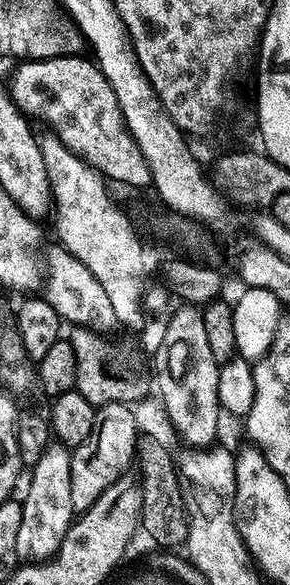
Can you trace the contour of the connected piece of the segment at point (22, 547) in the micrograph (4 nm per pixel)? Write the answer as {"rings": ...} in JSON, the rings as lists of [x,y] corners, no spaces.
{"rings":[[[50,444],[42,452],[38,462],[31,466],[33,475],[29,478],[25,496],[20,499],[23,520],[20,521],[19,536],[16,537],[18,556],[22,563],[50,561],[75,521],[75,511],[71,504],[70,457],[70,451],[66,447]]]}

